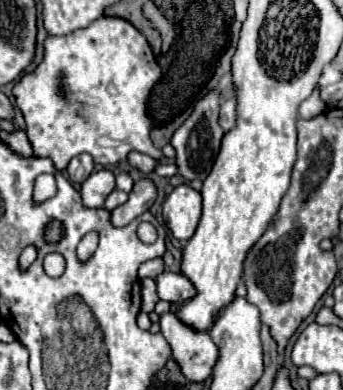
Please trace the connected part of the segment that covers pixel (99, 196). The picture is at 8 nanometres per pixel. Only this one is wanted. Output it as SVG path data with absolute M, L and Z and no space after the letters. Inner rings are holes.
M100 169L100 171L94 171L84 183L82 183L82 201L86 207L102 207L106 197L114 191L116 183L114 183L114 173L108 171L108 169Z

